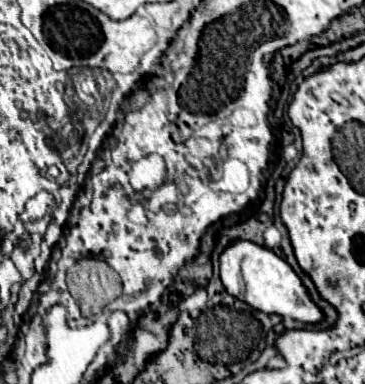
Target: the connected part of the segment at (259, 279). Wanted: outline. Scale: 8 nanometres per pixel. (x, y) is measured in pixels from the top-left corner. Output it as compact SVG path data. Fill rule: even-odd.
M241 239L233 241L219 255L219 277L229 295L249 303L257 311L277 313L281 317L291 317L301 323L317 323L323 319L321 311L309 299L309 293L297 273L267 247Z

